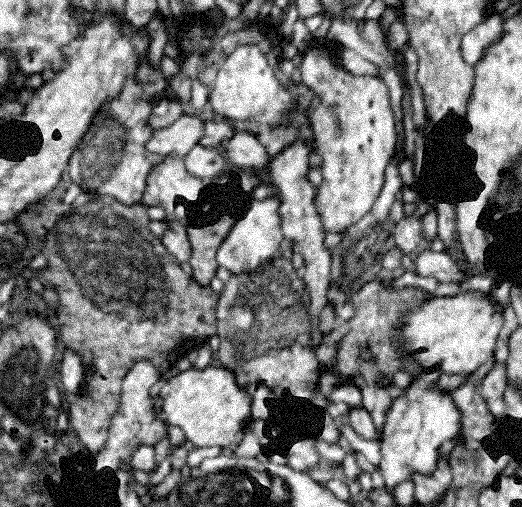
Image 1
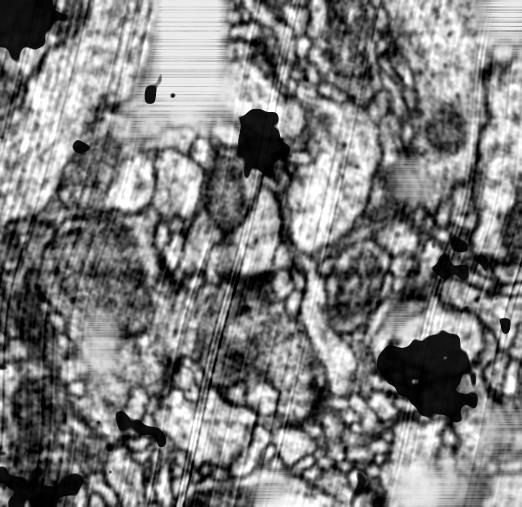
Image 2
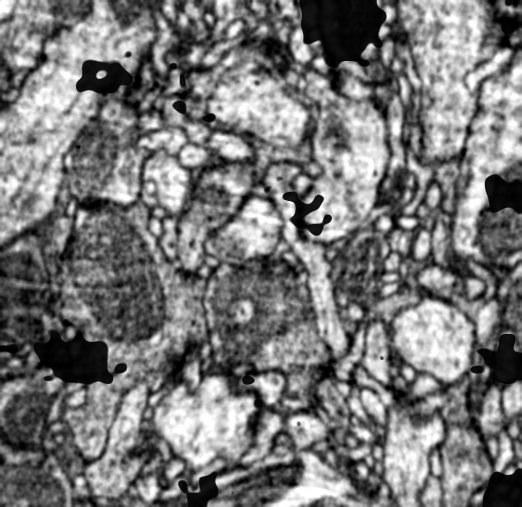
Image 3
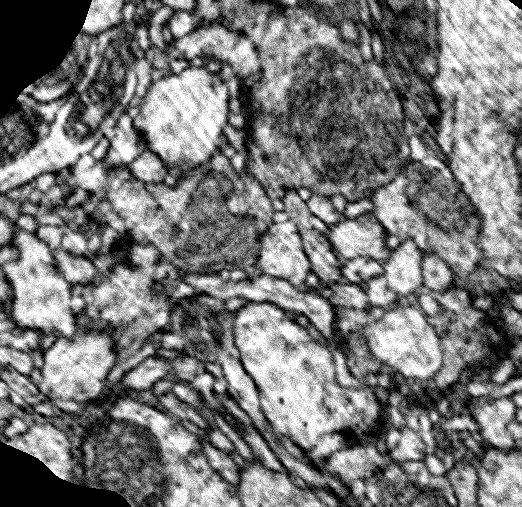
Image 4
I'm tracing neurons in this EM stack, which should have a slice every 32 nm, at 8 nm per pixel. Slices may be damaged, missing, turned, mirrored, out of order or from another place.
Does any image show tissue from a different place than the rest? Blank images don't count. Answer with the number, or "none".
none

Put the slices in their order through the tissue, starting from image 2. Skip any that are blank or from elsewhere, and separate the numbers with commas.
2, 3, 1, 4

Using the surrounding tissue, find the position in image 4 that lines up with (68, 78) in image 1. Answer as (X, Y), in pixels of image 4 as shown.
(514, 205)

